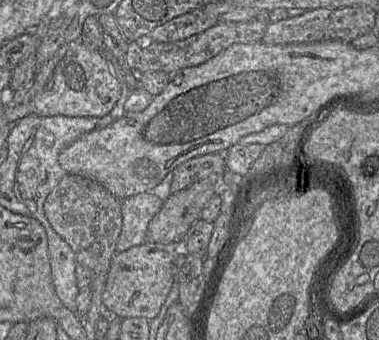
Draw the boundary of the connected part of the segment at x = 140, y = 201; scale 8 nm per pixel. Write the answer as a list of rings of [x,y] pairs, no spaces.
[[[152,192],[140,193],[121,201],[122,228],[116,253],[146,242],[148,224],[163,203]]]

